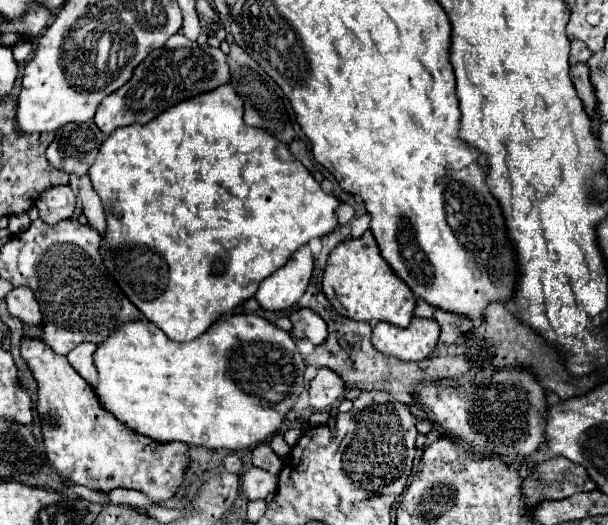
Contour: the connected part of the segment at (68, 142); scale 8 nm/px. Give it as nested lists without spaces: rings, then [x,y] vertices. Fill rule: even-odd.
[[[93,120],[83,124],[67,124],[55,134],[55,140],[47,148],[47,160],[51,166],[61,168],[67,174],[87,176],[103,140],[105,134]]]

